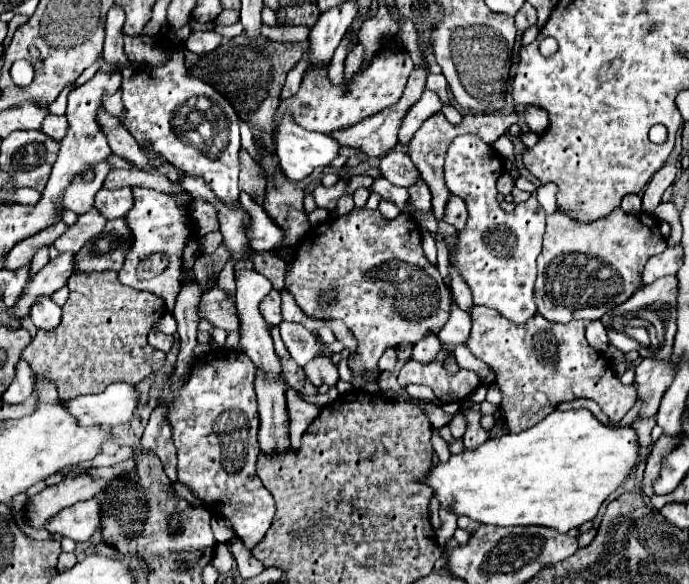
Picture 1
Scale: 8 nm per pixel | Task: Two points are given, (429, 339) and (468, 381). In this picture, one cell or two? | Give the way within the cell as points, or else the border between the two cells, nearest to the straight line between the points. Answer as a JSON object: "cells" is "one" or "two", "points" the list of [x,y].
{"cells":"two","points":[[412,359],[417,360],[418,362],[432,362],[432,360],[435,359],[435,357],[438,355],[438,352],[443,347]]}

